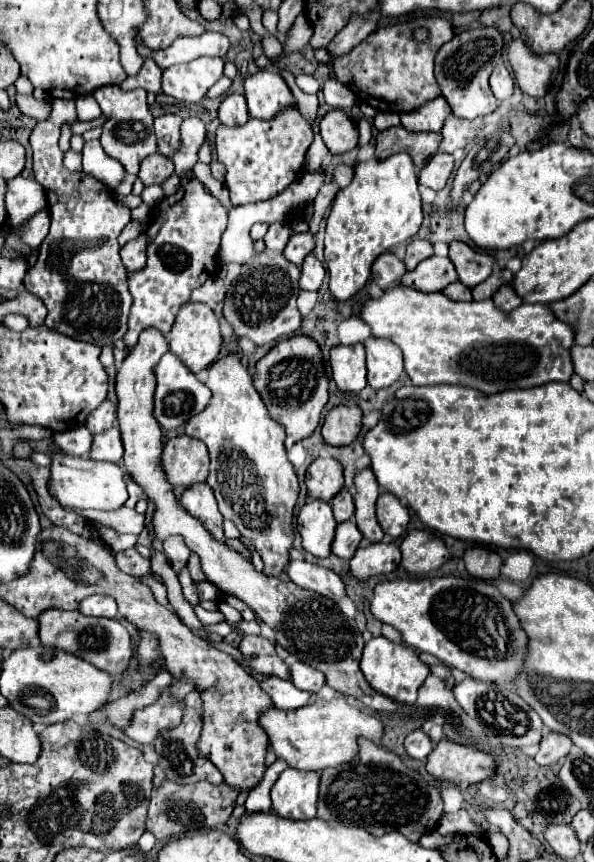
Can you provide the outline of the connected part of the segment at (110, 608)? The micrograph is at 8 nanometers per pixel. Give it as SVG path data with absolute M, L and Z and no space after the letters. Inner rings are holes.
M92 595L88 599L82 599L78 611L82 615L92 615L92 617L118 617L116 601L106 595Z

